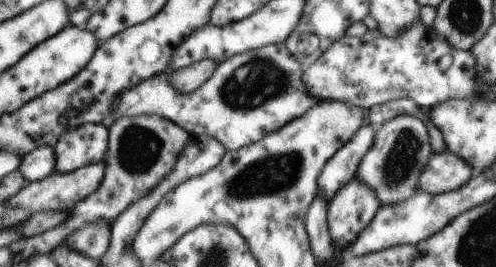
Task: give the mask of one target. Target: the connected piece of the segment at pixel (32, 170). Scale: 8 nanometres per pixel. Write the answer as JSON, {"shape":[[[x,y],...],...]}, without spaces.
{"shape":[[[44,145],[24,155],[19,171],[28,183],[44,180],[57,170],[56,148]]]}

